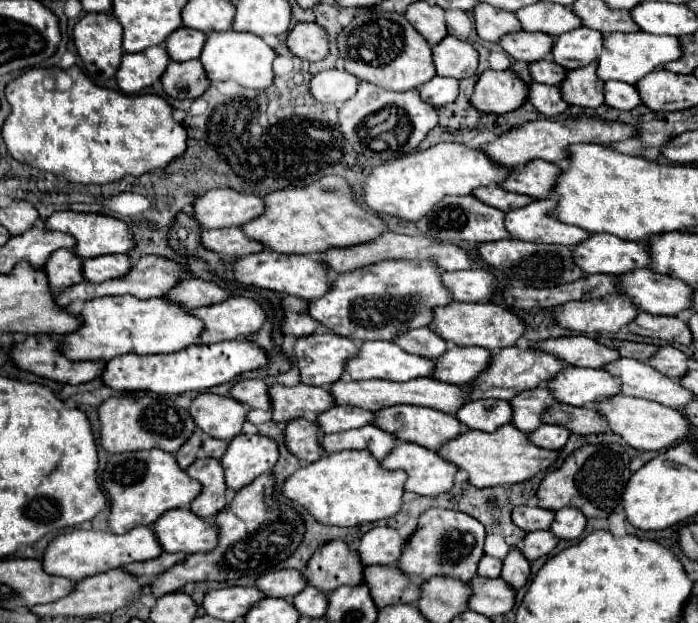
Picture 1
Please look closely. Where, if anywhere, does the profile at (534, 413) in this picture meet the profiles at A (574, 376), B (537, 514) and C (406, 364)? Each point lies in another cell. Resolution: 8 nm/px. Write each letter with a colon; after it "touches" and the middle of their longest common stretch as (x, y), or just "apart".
A: touches (549, 393)
B: apart
C: apart

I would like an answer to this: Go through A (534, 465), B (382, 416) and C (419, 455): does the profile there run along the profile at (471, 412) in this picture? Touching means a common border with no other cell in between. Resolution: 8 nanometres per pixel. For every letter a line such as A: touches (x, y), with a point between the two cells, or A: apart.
A: touches (485, 431)
B: touches (458, 420)
C: apart

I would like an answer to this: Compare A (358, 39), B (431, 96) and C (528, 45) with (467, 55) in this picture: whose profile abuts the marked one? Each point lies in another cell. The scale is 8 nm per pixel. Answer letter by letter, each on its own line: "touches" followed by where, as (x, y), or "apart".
A: touches (433, 61)
B: touches (448, 76)
C: apart

